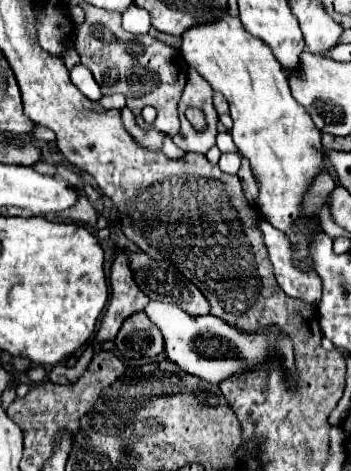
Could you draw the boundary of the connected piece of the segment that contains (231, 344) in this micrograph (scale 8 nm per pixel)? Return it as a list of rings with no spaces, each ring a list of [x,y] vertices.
[[[150,301],[144,311],[162,331],[168,359],[174,361],[182,371],[218,385],[220,381],[246,373],[258,365],[278,363],[286,373],[288,387],[292,391],[296,389],[292,339],[288,339],[286,333],[280,335],[278,333],[280,329],[276,329],[276,325],[268,325],[264,329],[258,329],[256,333],[242,333],[240,329],[220,321],[220,317],[212,313],[202,317],[190,317],[178,305],[160,303],[160,301]]]

